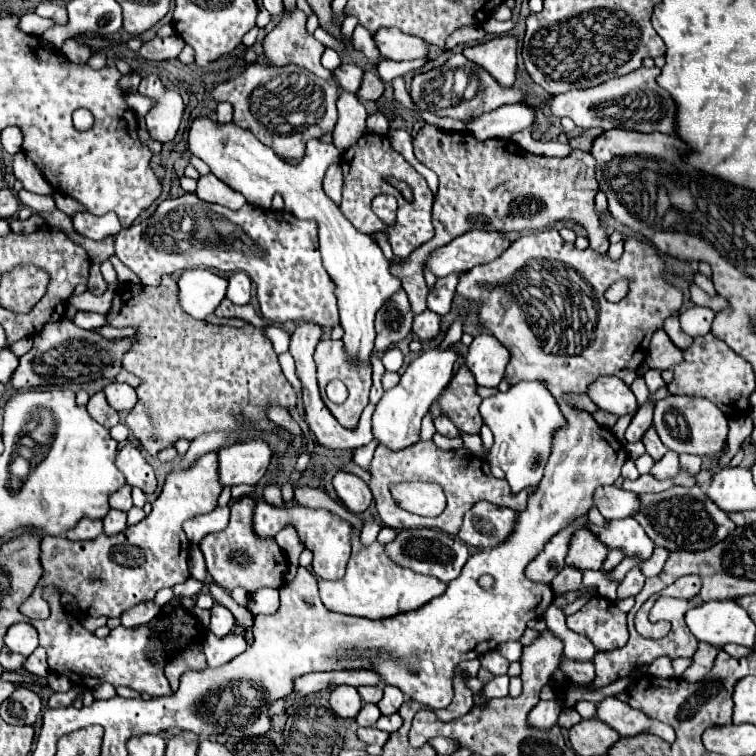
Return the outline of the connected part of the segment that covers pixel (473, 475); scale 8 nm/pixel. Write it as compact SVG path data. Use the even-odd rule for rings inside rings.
M433 440L427 442L419 442L413 444L405 450L389 450L387 446L377 446L375 450L375 458L369 466L369 474L371 474L371 482L369 488L375 496L375 504L377 504L377 512L383 520L385 526L391 526L395 530L403 530L403 528L439 528L451 536L455 536L461 528L463 522L463 514L479 500L487 500L491 504L497 506L505 506L511 508L515 512L523 512L527 508L527 492L521 494L511 494L509 492L509 484L507 480L499 480L491 474L489 462L483 458L477 458L475 454L467 454L467 456L455 456L449 450L439 450ZM393 482L437 482L439 486L443 486L445 494L447 494L447 508L443 510L441 516L437 518L423 518L417 514L409 514L405 510L401 510L389 492L389 484Z

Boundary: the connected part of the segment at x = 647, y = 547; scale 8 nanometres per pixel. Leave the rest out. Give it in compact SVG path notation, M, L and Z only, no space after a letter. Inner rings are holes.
M633 518L607 522L605 526L595 526L591 522L585 522L583 528L591 530L597 536L597 540L601 540L609 550L621 550L625 558L647 560L655 548L645 530Z

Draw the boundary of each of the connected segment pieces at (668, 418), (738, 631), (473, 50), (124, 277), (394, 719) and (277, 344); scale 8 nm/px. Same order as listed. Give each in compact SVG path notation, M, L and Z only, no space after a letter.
M667 396L655 404L653 426L661 438L661 442L679 454L697 454L697 456L715 456L725 448L727 438L727 418L725 414L707 398L693 396Z
M713 600L713 602L701 604L685 614L685 622L697 640L717 648L729 642L741 644L741 646L753 646L753 640L755 640L755 624L749 618L749 614L737 604L737 600Z
M497 36L493 40L467 46L463 54L483 66L501 86L513 86L517 70L517 38L515 36Z
M111 256L111 264L113 264L113 268L115 268L115 272L117 272L117 280L119 280L121 284L125 284L125 282L129 282L129 284L137 284L137 282L139 282L137 276L135 276L127 266L123 266L121 262L117 262L115 256Z
M391 714L391 716L381 716L375 726L385 732L395 732L401 728L401 724L403 724L403 718L399 714Z
M267 326L267 328L263 328L263 330L265 330L265 334L271 338L273 348L275 348L277 354L283 354L283 352L289 350L289 334L287 334L283 328L279 328L279 326Z

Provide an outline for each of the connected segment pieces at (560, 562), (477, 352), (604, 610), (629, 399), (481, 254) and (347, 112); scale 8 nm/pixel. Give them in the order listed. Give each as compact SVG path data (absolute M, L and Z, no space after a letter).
M587 516L579 518L573 522L573 526L561 530L559 534L555 534L551 538L551 542L543 548L543 552L529 564L527 574L533 582L541 582L547 584L555 578L555 574L565 566L565 556L567 556L567 548L569 548L569 538L573 534L573 530L581 528L581 524L587 520Z
M479 334L469 346L469 354L465 358L465 366L475 376L479 386L497 388L503 380L505 366L509 364L509 350L501 346L497 338L491 334Z
M593 596L579 612L567 616L567 626L587 636L597 650L613 650L627 644L627 620L615 602Z
M615 376L597 378L589 386L587 394L597 404L597 408L607 410L615 416L631 414L637 408L637 400L635 400L633 392L629 390L629 386L623 380L615 378Z
M469 230L467 234L457 236L443 248L437 248L425 268L435 276L447 276L451 272L467 272L473 266L493 262L509 248L511 240L503 232L495 230Z
M341 92L337 100L337 108L339 108L339 120L332 137L333 144L343 153L367 132L365 128L367 112L365 106L359 102L359 98L355 98L355 94L349 92Z

